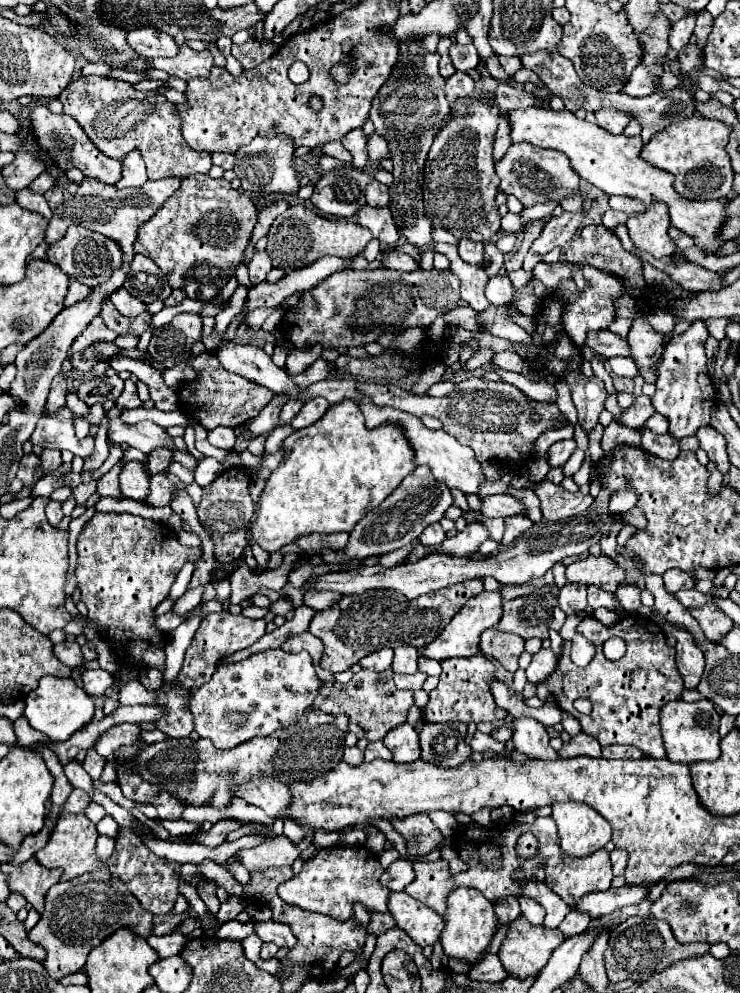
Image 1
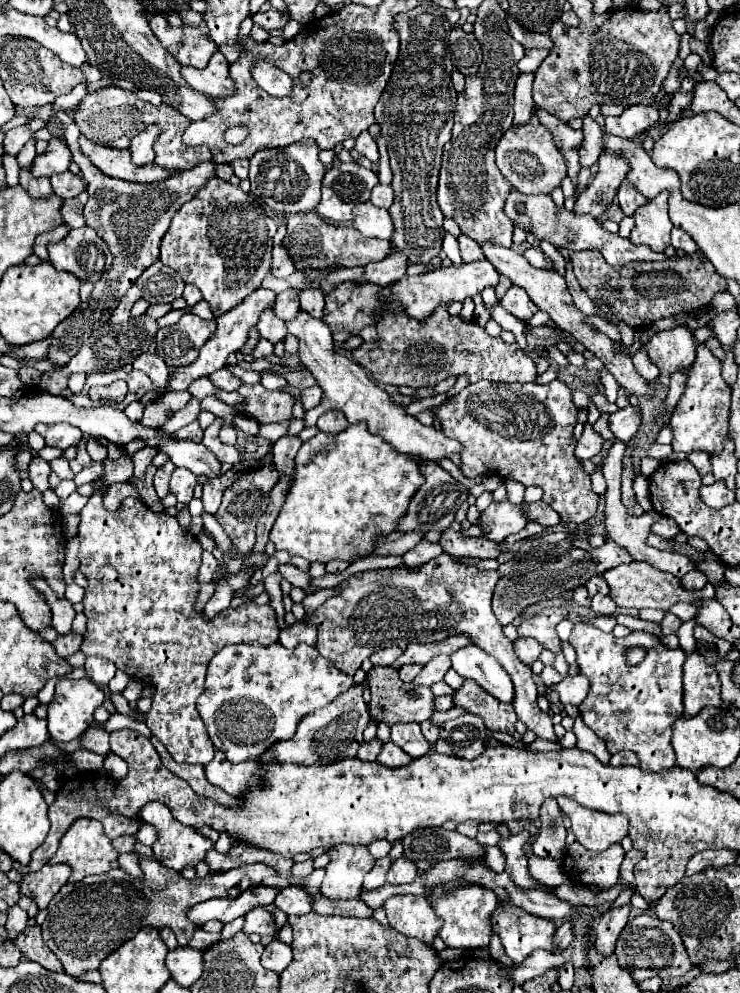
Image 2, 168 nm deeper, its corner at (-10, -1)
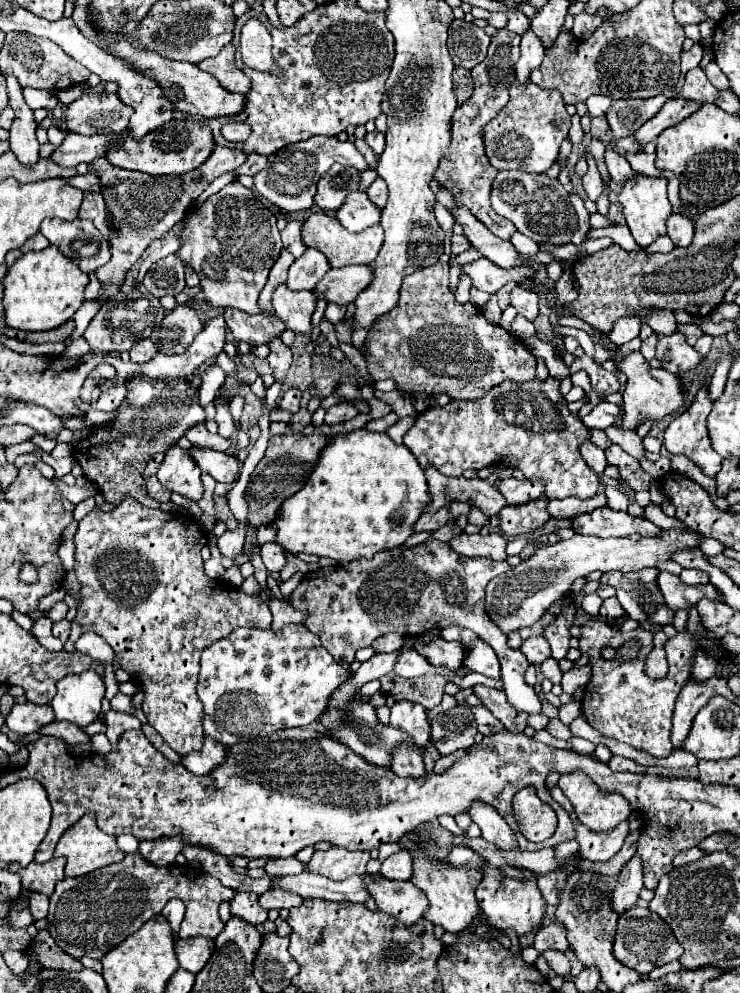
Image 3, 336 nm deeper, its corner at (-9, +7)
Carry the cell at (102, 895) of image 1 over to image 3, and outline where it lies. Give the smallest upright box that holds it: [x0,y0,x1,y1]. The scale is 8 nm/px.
[46,852,234,960]

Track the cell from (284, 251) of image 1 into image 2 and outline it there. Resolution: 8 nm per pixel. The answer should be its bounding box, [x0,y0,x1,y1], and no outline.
[283,212,391,270]

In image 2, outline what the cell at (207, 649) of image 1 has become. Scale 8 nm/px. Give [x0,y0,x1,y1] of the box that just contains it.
[79,492,279,766]

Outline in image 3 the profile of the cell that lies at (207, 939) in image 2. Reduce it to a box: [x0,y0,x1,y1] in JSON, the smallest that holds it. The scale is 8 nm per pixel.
[230,892,268,926]

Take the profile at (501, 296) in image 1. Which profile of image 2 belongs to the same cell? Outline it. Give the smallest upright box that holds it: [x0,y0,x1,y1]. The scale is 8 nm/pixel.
[501,286,537,320]

